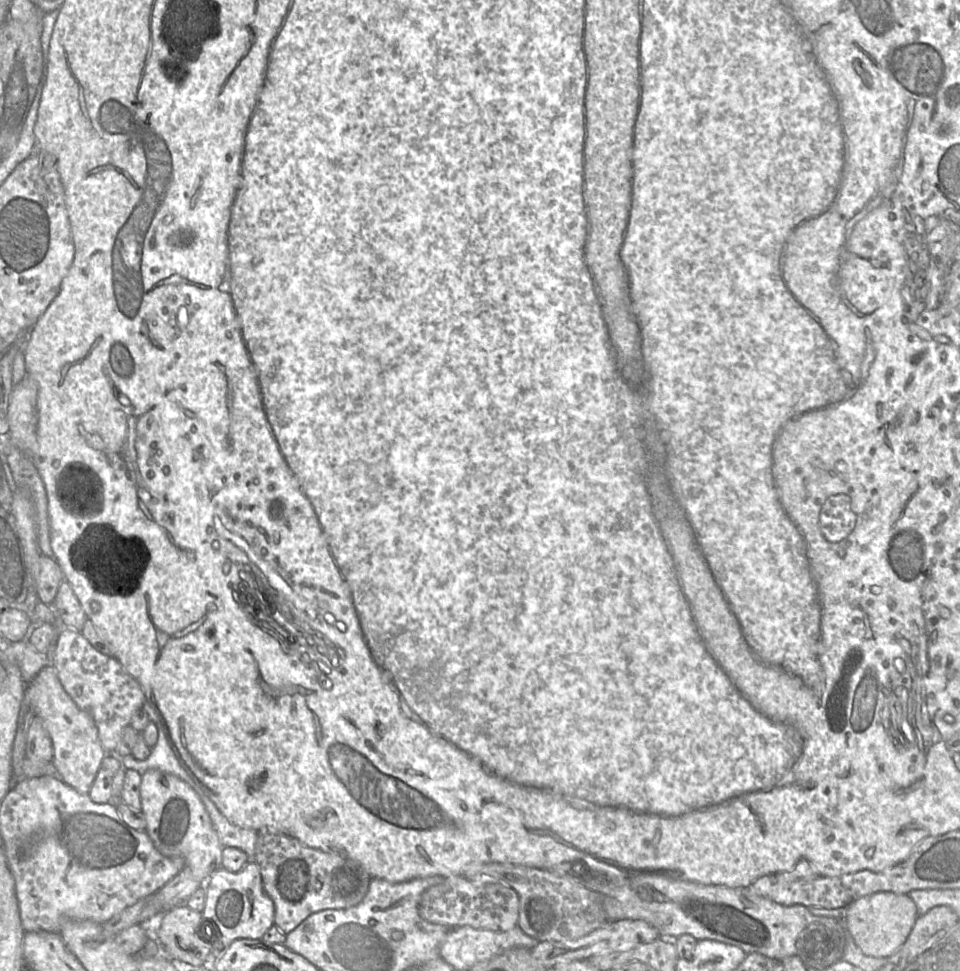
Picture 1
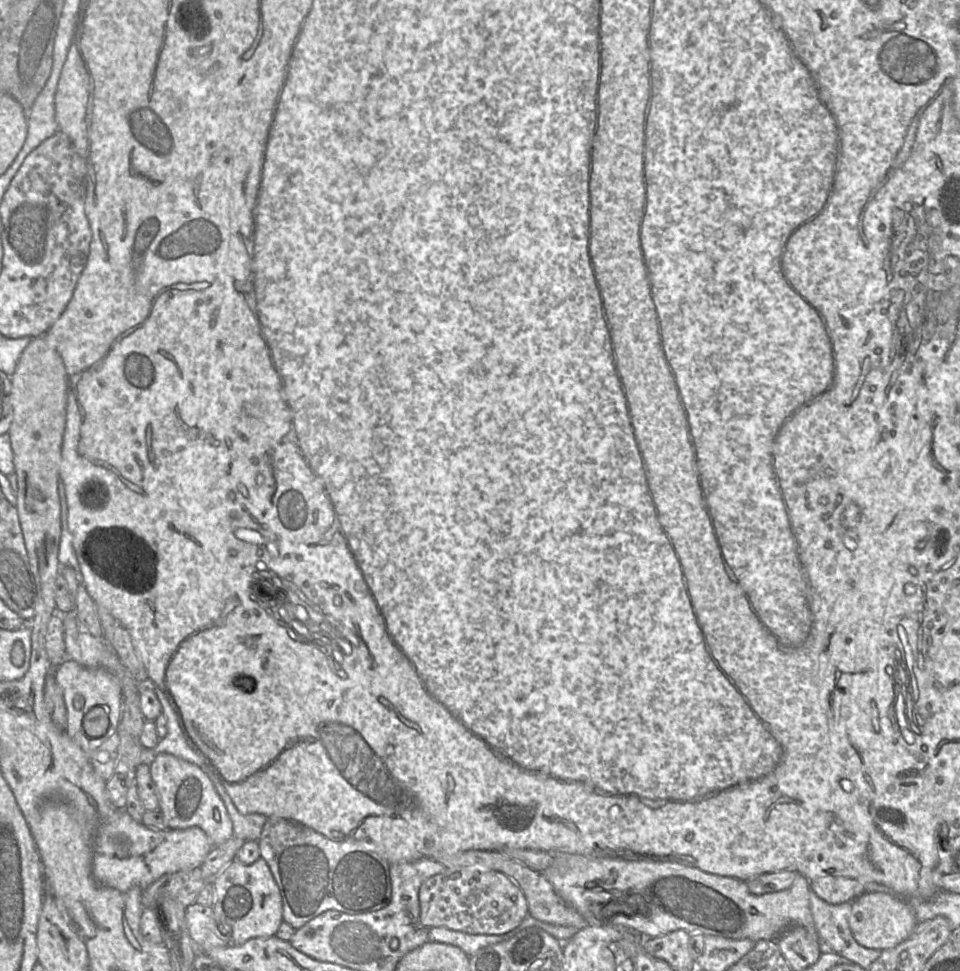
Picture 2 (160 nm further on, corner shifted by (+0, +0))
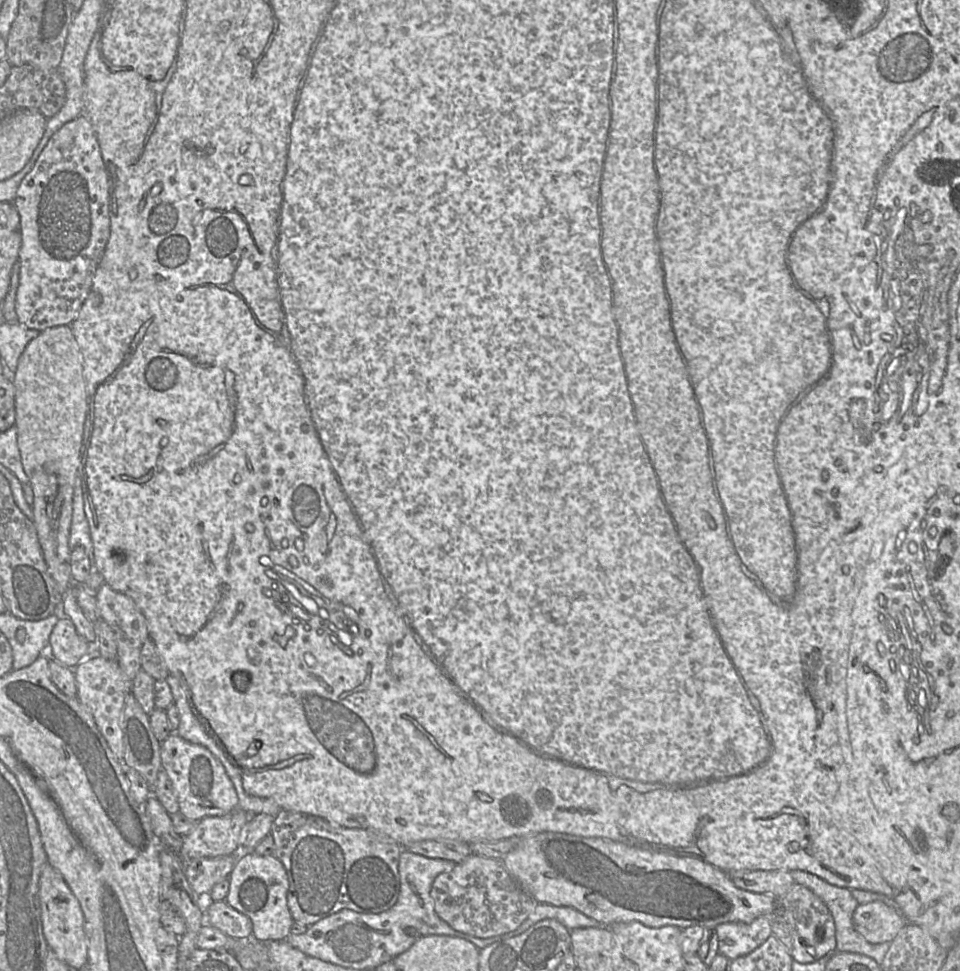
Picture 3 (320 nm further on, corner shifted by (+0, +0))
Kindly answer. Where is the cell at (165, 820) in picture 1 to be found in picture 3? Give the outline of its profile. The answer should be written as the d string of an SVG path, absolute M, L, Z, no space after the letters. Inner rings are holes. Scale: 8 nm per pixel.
M176 733L161 742L162 769L169 777L179 804L179 813L190 820L225 816L238 807L234 785L222 762L206 747L193 744Z

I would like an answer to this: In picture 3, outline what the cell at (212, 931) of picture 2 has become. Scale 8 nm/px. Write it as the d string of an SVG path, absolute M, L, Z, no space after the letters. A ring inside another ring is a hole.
M225 900L208 903L204 910L204 922L230 937L235 937L235 932L238 932L238 938L252 936L251 920Z

